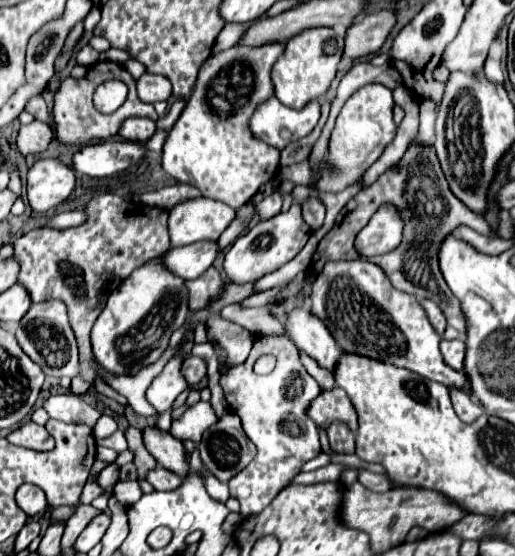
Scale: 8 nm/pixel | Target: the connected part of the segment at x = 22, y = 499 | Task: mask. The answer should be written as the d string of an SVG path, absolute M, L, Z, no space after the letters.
M22 484L22 486L18 488L18 492L16 492L16 504L18 504L28 516L36 516L36 514L40 514L40 512L44 512L44 510L48 508L43 515L45 521L42 522L43 528L47 528L53 508L48 507L46 496L44 496L44 492L42 492L38 486L34 486L34 484Z

